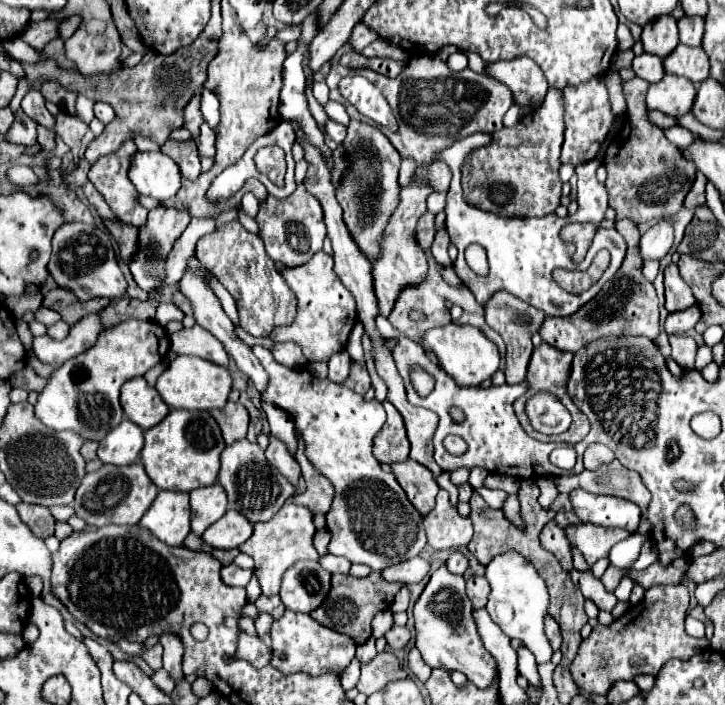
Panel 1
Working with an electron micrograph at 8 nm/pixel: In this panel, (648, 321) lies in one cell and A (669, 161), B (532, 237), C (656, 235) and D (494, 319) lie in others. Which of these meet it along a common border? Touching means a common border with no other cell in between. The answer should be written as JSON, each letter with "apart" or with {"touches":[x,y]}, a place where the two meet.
{"A":{"touches":[627,218]},"B":{"touches":[575,311]},"C":{"touches":[639,249]},"D":{"touches":[542,323]}}

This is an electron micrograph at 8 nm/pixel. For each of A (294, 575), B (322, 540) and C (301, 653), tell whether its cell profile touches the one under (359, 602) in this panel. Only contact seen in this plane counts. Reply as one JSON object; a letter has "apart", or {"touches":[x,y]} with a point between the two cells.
{"A":{"touches":[329,587]},"B":"apart","C":{"touches":[351,639]}}

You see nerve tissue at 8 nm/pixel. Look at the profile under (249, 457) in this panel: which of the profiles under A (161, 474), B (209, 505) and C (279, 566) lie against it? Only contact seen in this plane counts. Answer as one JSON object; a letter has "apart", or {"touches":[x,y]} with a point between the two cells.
{"A":{"touches":[219,464]},"B":{"touches":[225,492]},"C":{"touches":[272,516]}}

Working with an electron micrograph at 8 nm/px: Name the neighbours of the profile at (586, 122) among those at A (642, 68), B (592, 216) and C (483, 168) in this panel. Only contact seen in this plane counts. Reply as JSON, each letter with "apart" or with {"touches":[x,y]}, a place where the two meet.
{"A":"apart","B":{"touches":[587,160]},"C":{"touches":[563,126]}}

